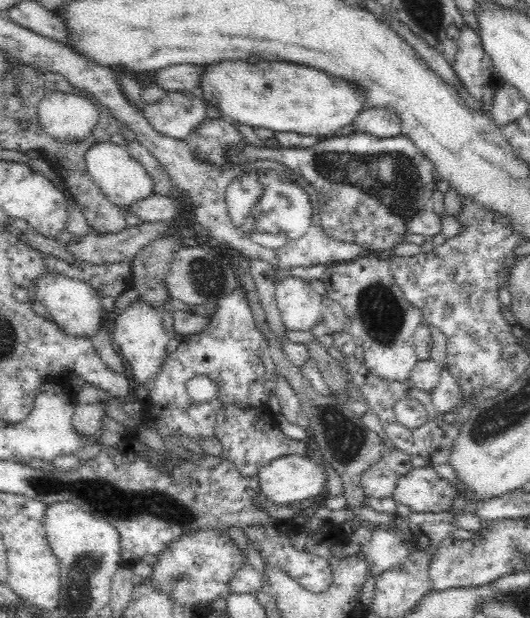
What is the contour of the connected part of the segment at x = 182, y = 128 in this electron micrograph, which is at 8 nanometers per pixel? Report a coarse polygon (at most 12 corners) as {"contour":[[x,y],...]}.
{"contour":[[166,92],[143,114],[185,141],[207,119],[196,92]]}

